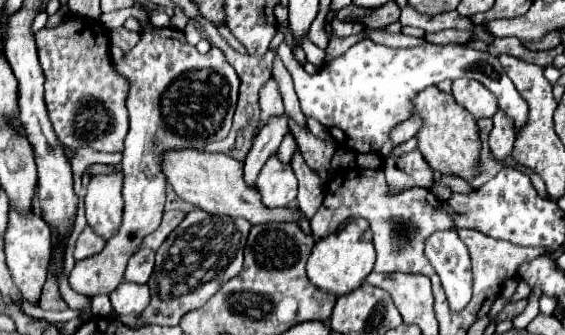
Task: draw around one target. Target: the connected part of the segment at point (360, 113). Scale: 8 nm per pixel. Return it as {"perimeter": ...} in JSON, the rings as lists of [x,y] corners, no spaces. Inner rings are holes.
{"perimeter":[[[366,38],[346,50],[342,56],[324,62],[320,72],[316,72],[314,76],[306,74],[304,68],[300,68],[285,41],[278,47],[277,53],[294,78],[302,112],[326,126],[330,136],[340,146],[352,148],[360,154],[378,154],[384,160],[382,170],[386,174],[386,184],[392,194],[398,194],[412,186],[432,188],[434,184],[434,172],[422,158],[420,150],[392,156],[396,144],[390,140],[390,130],[412,116],[412,100],[420,90],[442,80],[472,78],[482,82],[490,92],[496,94],[498,106],[506,114],[510,114],[510,118],[514,118],[516,130],[526,124],[528,106],[526,102],[522,102],[522,96],[502,70],[498,58],[488,52],[478,52],[470,46],[422,44],[412,48],[388,48]]]}

